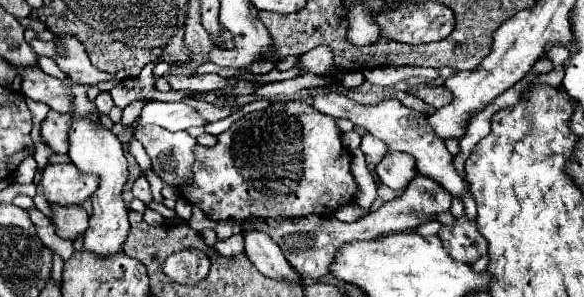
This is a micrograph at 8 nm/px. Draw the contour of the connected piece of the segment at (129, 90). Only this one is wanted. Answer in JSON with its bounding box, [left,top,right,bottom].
[110,61,198,107]

